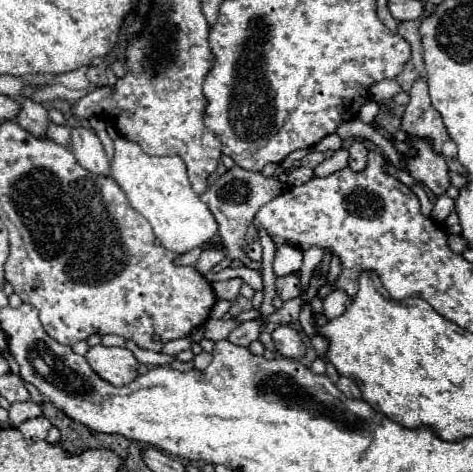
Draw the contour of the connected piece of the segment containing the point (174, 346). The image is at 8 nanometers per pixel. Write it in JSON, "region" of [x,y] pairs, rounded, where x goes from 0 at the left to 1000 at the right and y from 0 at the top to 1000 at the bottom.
{"region":[[[389,714],[389,718],[376,718],[376,722],[355,722],[355,727],[342,735],[342,748],[351,748],[351,752],[376,752],[381,744],[402,739],[402,735],[406,735],[402,714]]]}

